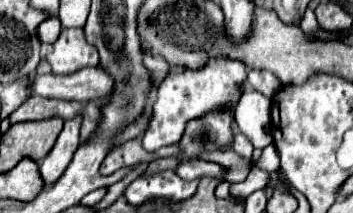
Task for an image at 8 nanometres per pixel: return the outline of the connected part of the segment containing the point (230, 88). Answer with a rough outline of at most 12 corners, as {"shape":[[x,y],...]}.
{"shape":[[240,61],[174,69],[158,87],[144,149],[178,143],[186,123],[236,109]]}

